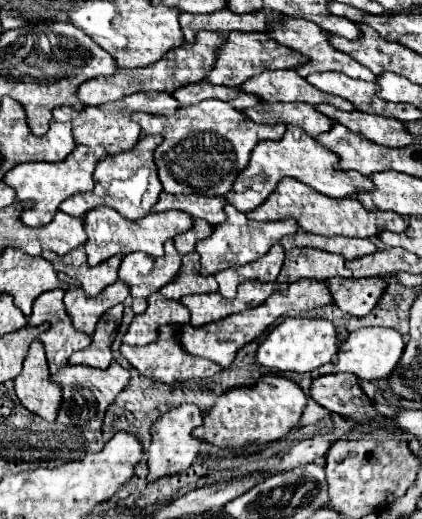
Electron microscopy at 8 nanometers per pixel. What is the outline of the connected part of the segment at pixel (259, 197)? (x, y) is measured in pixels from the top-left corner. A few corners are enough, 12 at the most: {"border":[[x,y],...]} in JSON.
{"border":[[298,126],[264,140],[232,190],[240,212],[262,204],[286,176],[332,198],[374,188],[334,168],[338,158]]}

